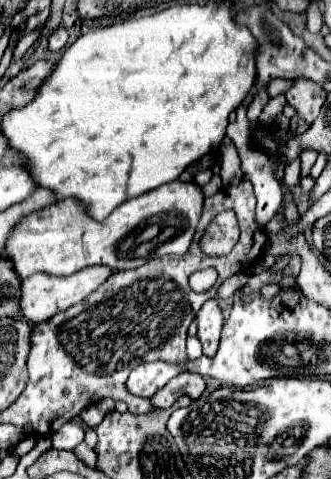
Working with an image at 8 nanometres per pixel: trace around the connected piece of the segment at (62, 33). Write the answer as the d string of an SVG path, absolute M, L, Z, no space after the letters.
M60 26L60 28L56 28L56 30L50 34L50 38L48 38L48 48L50 48L52 52L58 52L58 50L62 50L62 48L66 46L66 40L68 40L68 32Z

